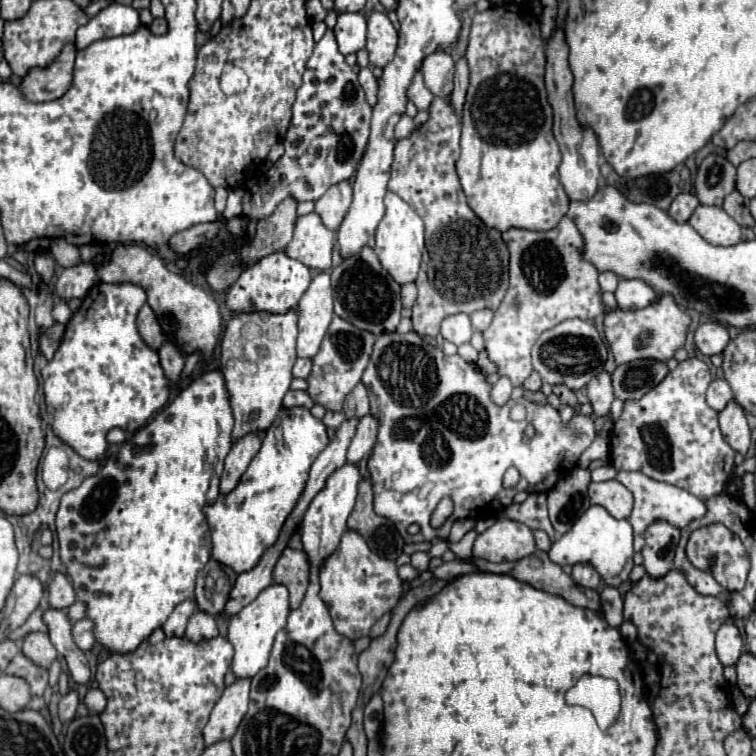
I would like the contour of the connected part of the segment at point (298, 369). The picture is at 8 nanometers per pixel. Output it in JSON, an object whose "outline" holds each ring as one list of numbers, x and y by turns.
{"outline":[[297,359,295,367,293,367,293,375,307,379,309,373,311,373,311,359]]}

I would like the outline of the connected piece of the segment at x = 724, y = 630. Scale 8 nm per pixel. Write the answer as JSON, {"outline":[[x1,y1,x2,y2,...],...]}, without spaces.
{"outline":[[725,623,717,631,717,655,723,665,735,665,743,653,743,637,735,623]]}

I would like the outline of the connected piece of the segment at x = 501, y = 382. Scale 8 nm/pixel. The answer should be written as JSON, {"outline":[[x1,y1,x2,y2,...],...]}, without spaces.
{"outline":[[499,375,497,383,493,385,493,391,491,391,493,401,495,401,497,405,505,405,505,403,509,401,509,397,511,397,511,391,513,391,513,383,509,381,509,377]]}

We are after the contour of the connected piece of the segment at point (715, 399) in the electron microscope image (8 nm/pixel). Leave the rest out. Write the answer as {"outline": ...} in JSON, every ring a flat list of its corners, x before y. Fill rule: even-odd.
{"outline":[[713,379,707,389,707,403,715,411,721,411,731,399,733,399,733,391,731,391,729,383,725,379]]}

